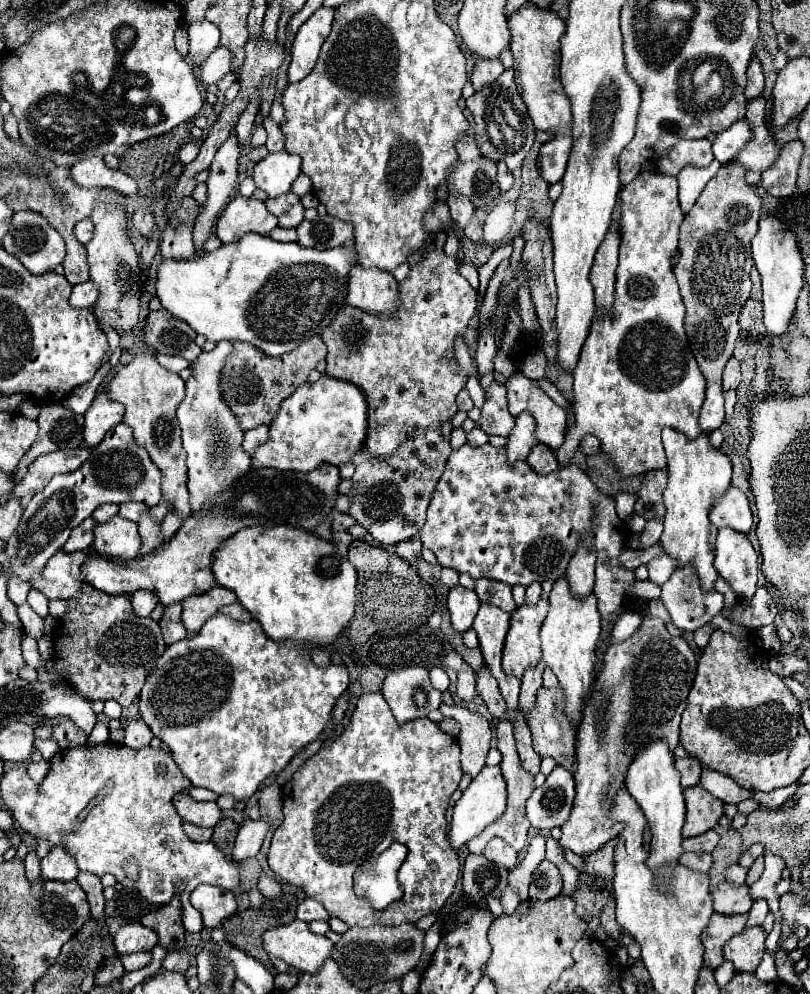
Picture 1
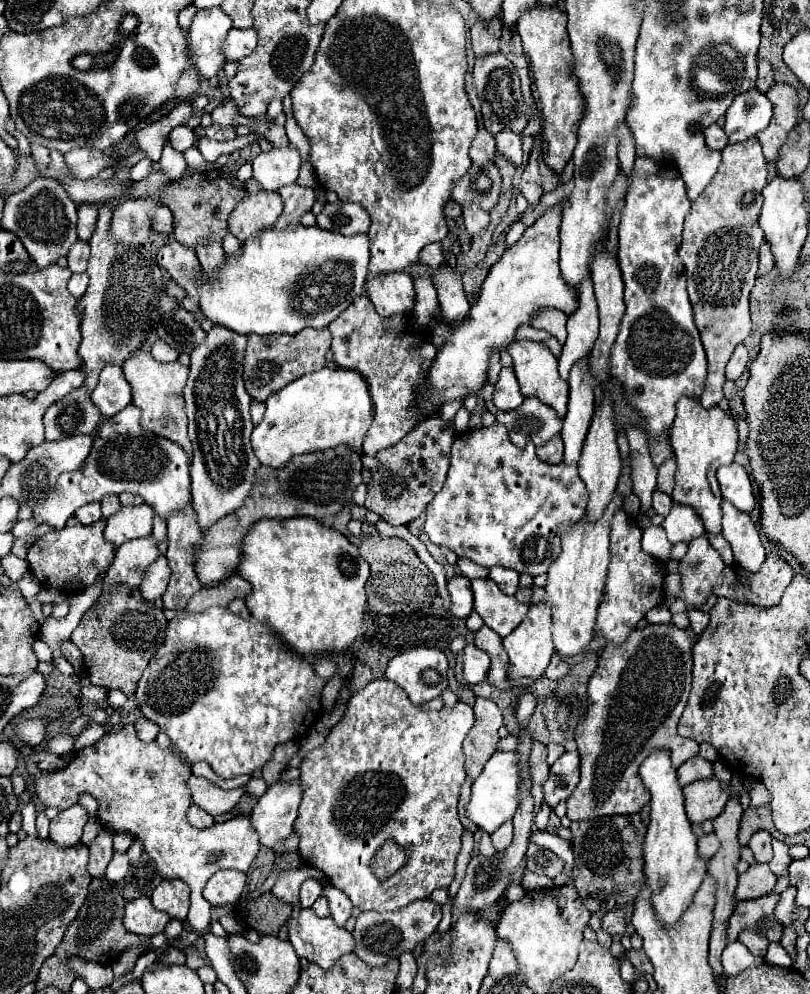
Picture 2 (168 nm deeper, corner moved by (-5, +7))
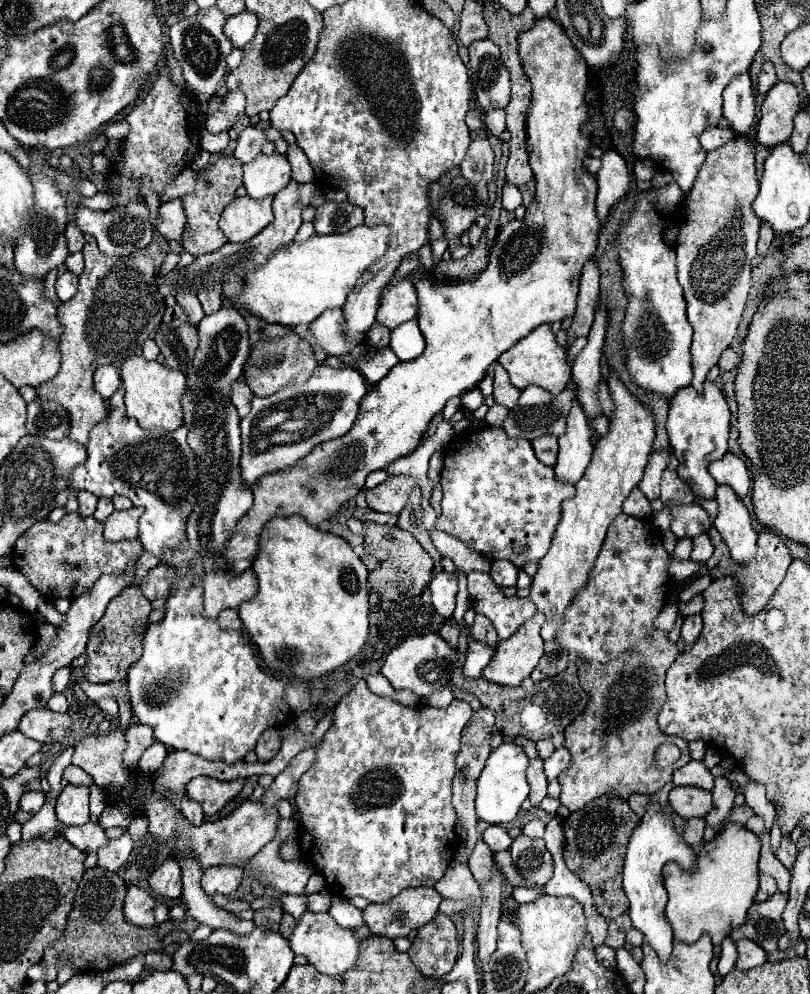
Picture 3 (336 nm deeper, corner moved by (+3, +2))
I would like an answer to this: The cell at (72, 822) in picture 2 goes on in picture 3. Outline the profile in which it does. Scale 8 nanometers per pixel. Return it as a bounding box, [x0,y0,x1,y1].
[55,786,89,832]

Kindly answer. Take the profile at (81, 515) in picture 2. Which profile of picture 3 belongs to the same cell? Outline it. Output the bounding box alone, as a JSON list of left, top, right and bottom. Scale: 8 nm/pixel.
[79,492,97,516]

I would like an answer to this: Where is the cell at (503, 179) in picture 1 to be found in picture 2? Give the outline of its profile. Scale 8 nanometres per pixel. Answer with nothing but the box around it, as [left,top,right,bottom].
[495,129,523,165]

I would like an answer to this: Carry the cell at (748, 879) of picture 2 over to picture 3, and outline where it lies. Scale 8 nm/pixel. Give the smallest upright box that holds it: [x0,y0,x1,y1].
[755,872,777,902]

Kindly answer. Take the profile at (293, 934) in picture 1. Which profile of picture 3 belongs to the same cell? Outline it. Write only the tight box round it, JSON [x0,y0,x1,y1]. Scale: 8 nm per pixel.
[289,912,361,976]

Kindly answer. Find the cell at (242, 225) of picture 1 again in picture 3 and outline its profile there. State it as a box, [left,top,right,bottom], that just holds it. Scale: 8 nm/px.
[219,196,273,242]

